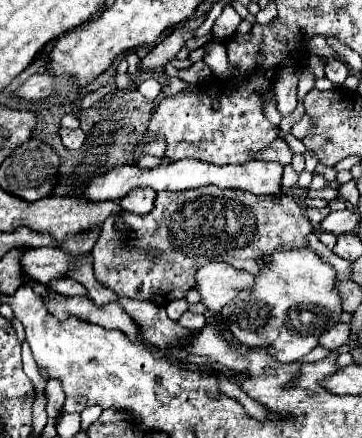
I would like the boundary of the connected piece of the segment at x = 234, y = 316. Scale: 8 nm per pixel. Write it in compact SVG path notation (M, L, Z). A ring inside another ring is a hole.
M309 248L257 256L263 270L253 286L241 290L235 300L221 308L221 320L235 342L247 348L269 348L277 362L297 362L309 354L319 336L339 320L341 298L335 290L335 270Z

